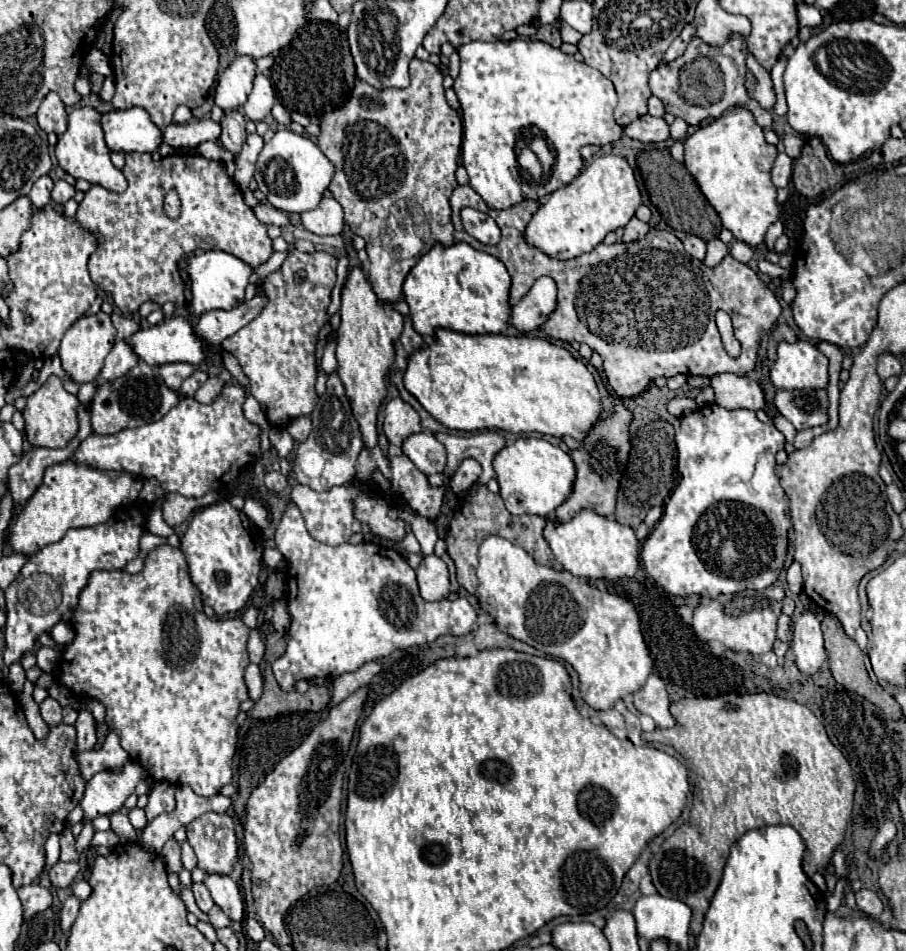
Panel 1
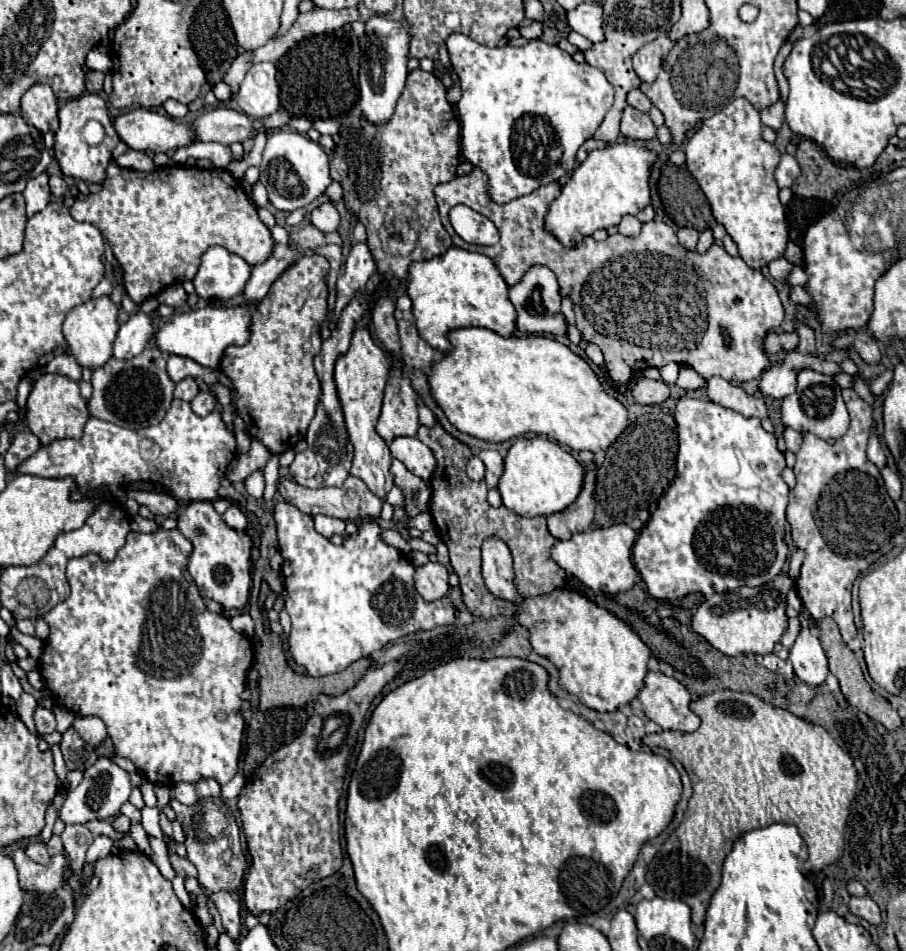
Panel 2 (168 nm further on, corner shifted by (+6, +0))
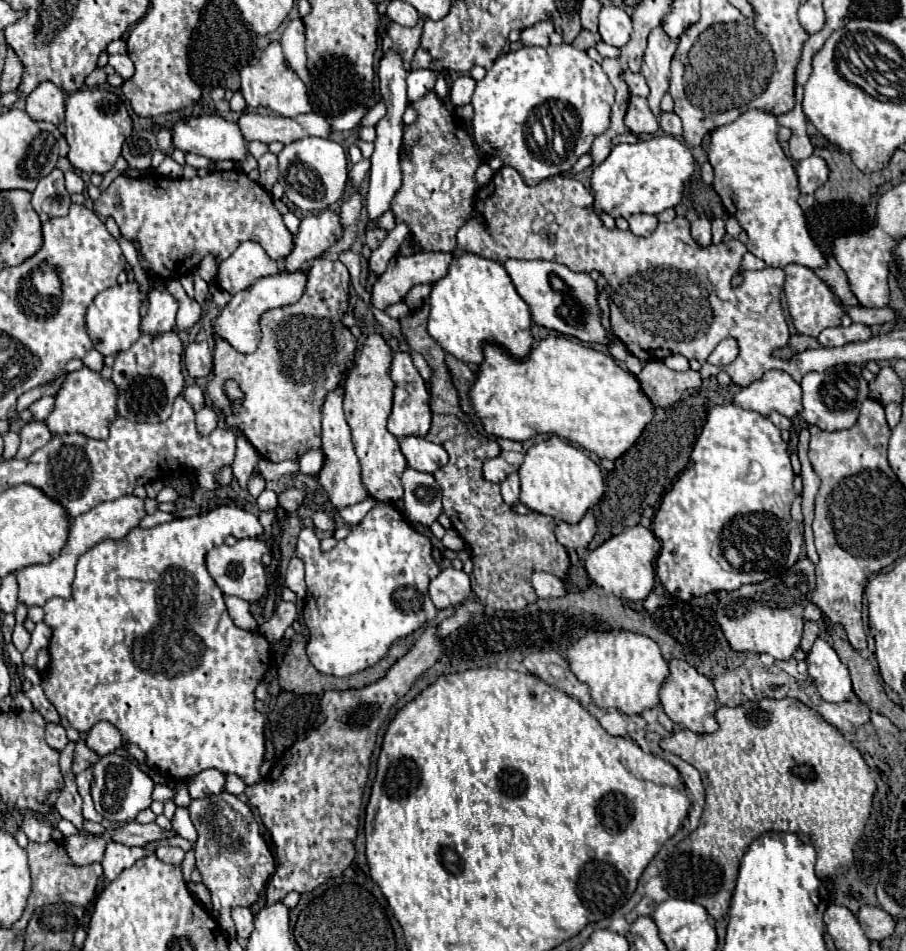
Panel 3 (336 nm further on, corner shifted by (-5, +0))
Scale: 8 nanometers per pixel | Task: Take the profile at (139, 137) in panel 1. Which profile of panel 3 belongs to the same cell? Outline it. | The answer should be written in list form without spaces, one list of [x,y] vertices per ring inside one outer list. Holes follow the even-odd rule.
[[[204,115],[204,117],[194,117],[188,121],[176,123],[172,129],[174,137],[174,147],[186,151],[186,153],[196,153],[202,157],[208,157],[212,161],[244,161],[248,157],[248,141],[242,137],[242,131],[238,129],[236,123],[230,123],[222,117],[216,115]]]

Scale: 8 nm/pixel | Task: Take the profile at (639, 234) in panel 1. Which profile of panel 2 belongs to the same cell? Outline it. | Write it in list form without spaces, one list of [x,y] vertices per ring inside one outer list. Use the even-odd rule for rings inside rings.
[[[625,215],[625,217],[621,219],[621,223],[619,223],[619,233],[621,233],[621,235],[625,235],[625,237],[637,237],[639,231],[641,231],[641,223],[639,223],[637,217]]]

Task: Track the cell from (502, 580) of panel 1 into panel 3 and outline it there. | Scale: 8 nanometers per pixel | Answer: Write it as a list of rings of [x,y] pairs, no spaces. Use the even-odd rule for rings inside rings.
[[[588,631],[582,641],[570,645],[568,663],[574,675],[590,687],[592,701],[598,707],[614,707],[626,715],[640,715],[644,709],[660,705],[658,693],[668,677],[668,663],[664,661],[660,647],[644,635],[630,631]]]

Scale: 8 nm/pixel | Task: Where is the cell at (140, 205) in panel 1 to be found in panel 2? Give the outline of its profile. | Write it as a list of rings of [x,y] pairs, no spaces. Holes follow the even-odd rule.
[[[115,161],[109,163],[107,179],[99,193],[89,193],[85,199],[77,199],[71,207],[75,221],[87,221],[95,225],[105,241],[111,245],[115,259],[123,269],[123,283],[127,295],[139,305],[149,297],[155,297],[169,285],[191,281],[199,267],[201,253],[211,245],[221,245],[231,253],[243,257],[249,265],[263,263],[275,243],[269,229],[257,215],[257,207],[247,199],[241,183],[225,169],[199,169],[185,165],[165,165],[151,173],[123,169]]]

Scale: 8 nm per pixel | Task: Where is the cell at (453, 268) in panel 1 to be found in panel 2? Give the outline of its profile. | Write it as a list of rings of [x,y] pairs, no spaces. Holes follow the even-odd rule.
[[[451,247],[447,253],[427,261],[413,261],[407,279],[407,295],[413,301],[419,337],[439,351],[447,347],[447,331],[459,327],[485,327],[501,337],[511,337],[517,313],[507,291],[507,283],[489,257],[459,247]]]

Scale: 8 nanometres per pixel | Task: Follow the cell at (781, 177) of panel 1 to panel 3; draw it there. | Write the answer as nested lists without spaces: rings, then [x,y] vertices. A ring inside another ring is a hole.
[[[812,155],[796,165],[796,175],[800,181],[800,191],[804,195],[814,195],[814,191],[828,179],[828,165],[822,157]]]

